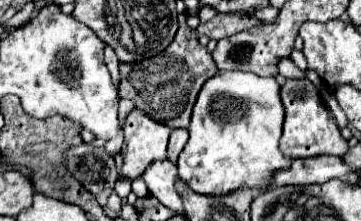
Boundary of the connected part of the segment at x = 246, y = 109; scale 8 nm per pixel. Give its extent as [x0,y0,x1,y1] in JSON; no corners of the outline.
[177,70,291,196]

